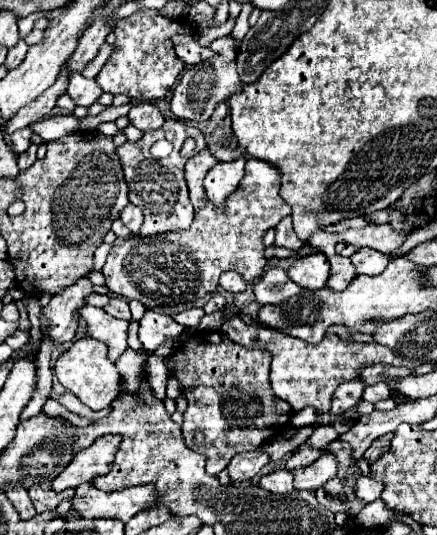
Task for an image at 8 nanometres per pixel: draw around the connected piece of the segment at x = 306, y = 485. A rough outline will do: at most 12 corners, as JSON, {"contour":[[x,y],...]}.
{"contour":[[336,456],[292,470],[296,490],[314,492],[336,476]]}

